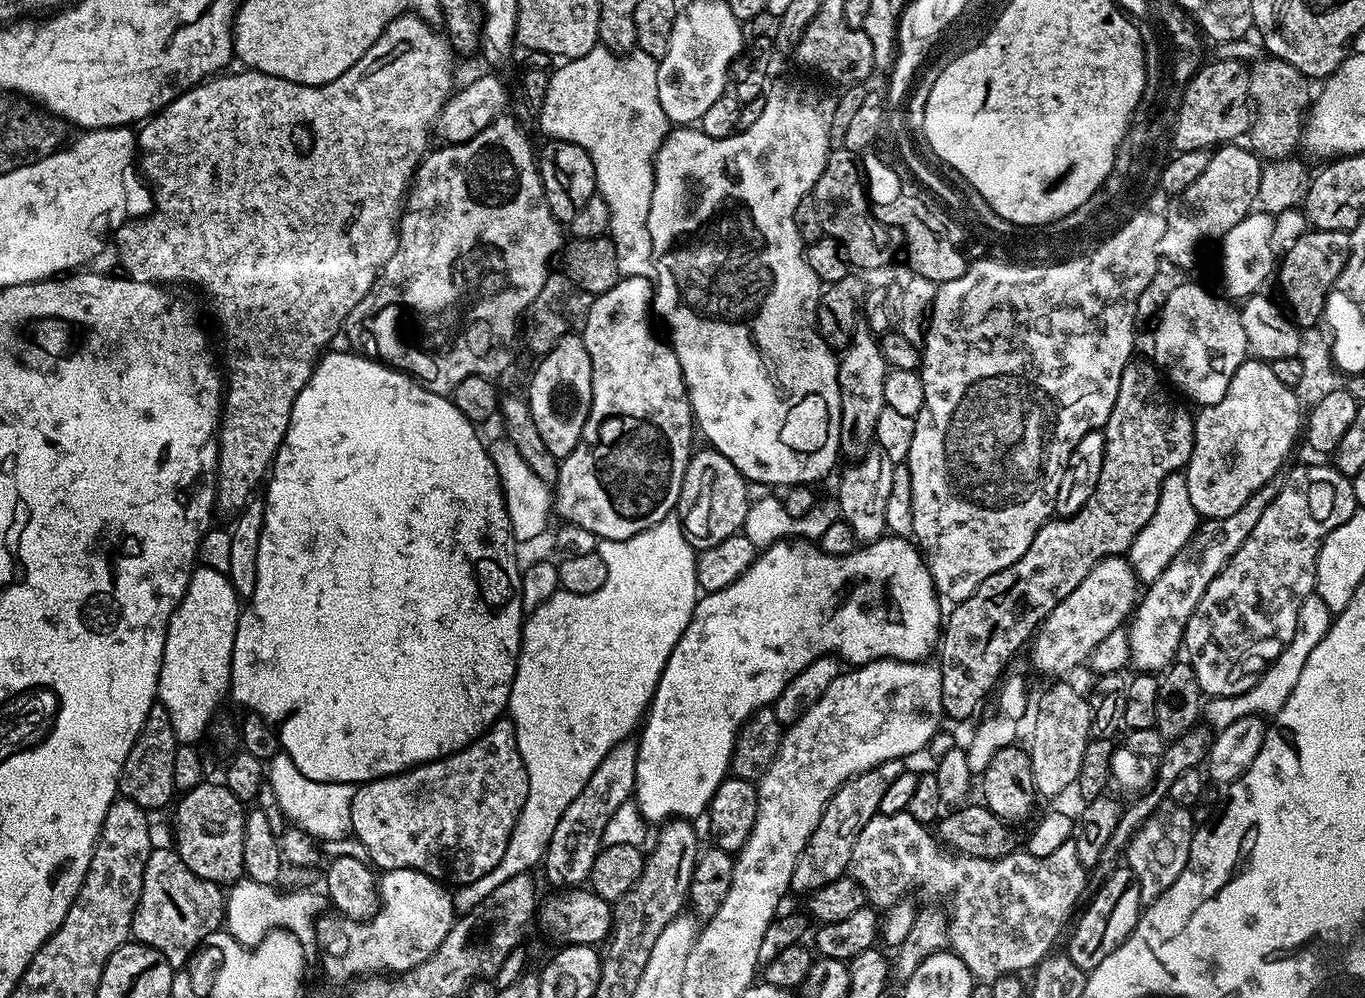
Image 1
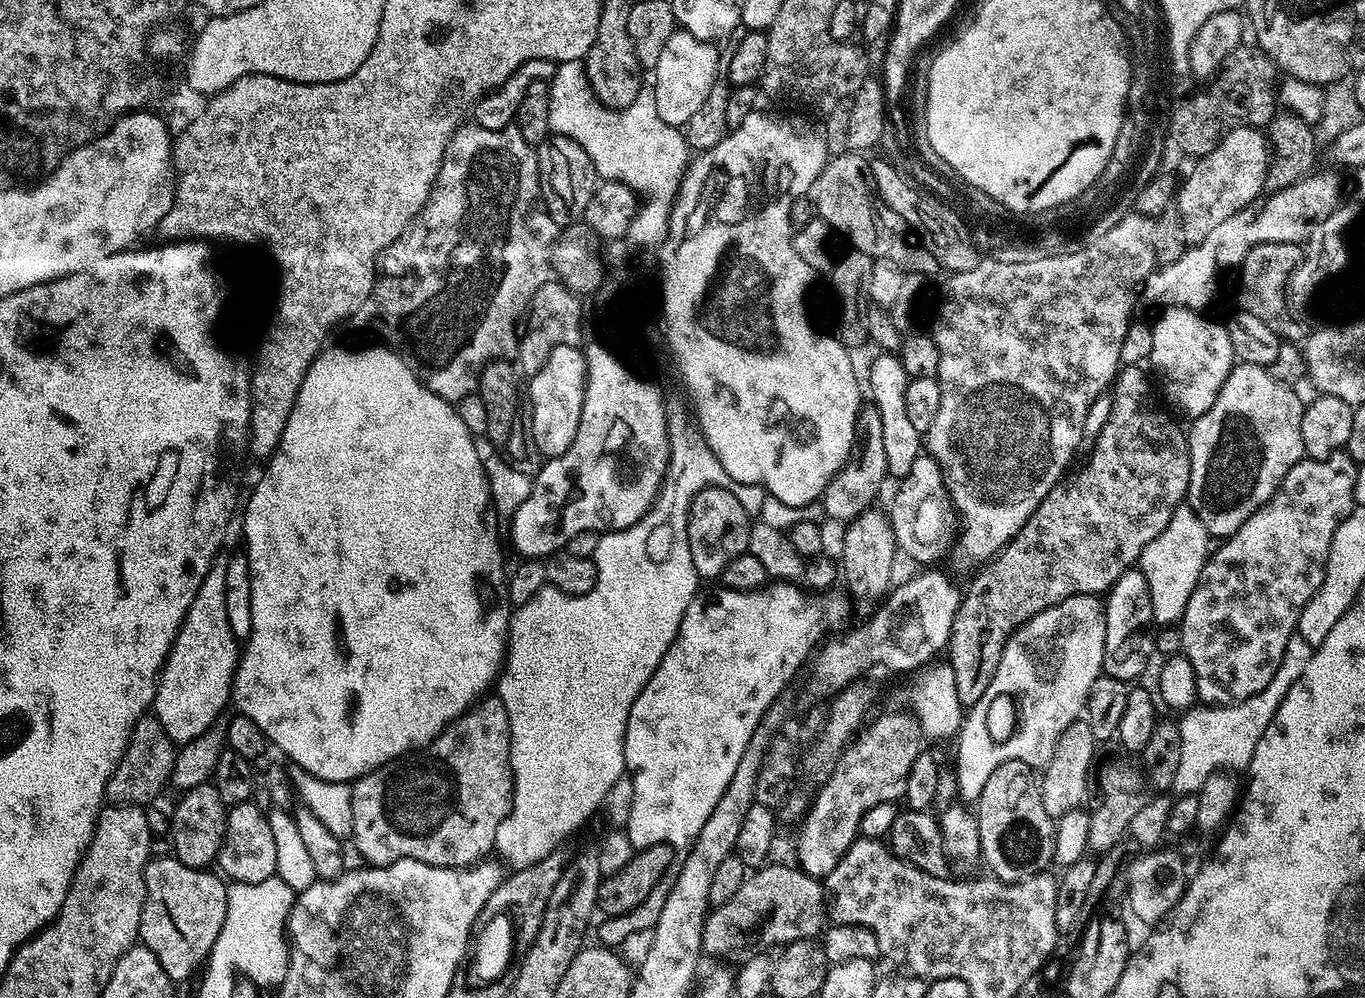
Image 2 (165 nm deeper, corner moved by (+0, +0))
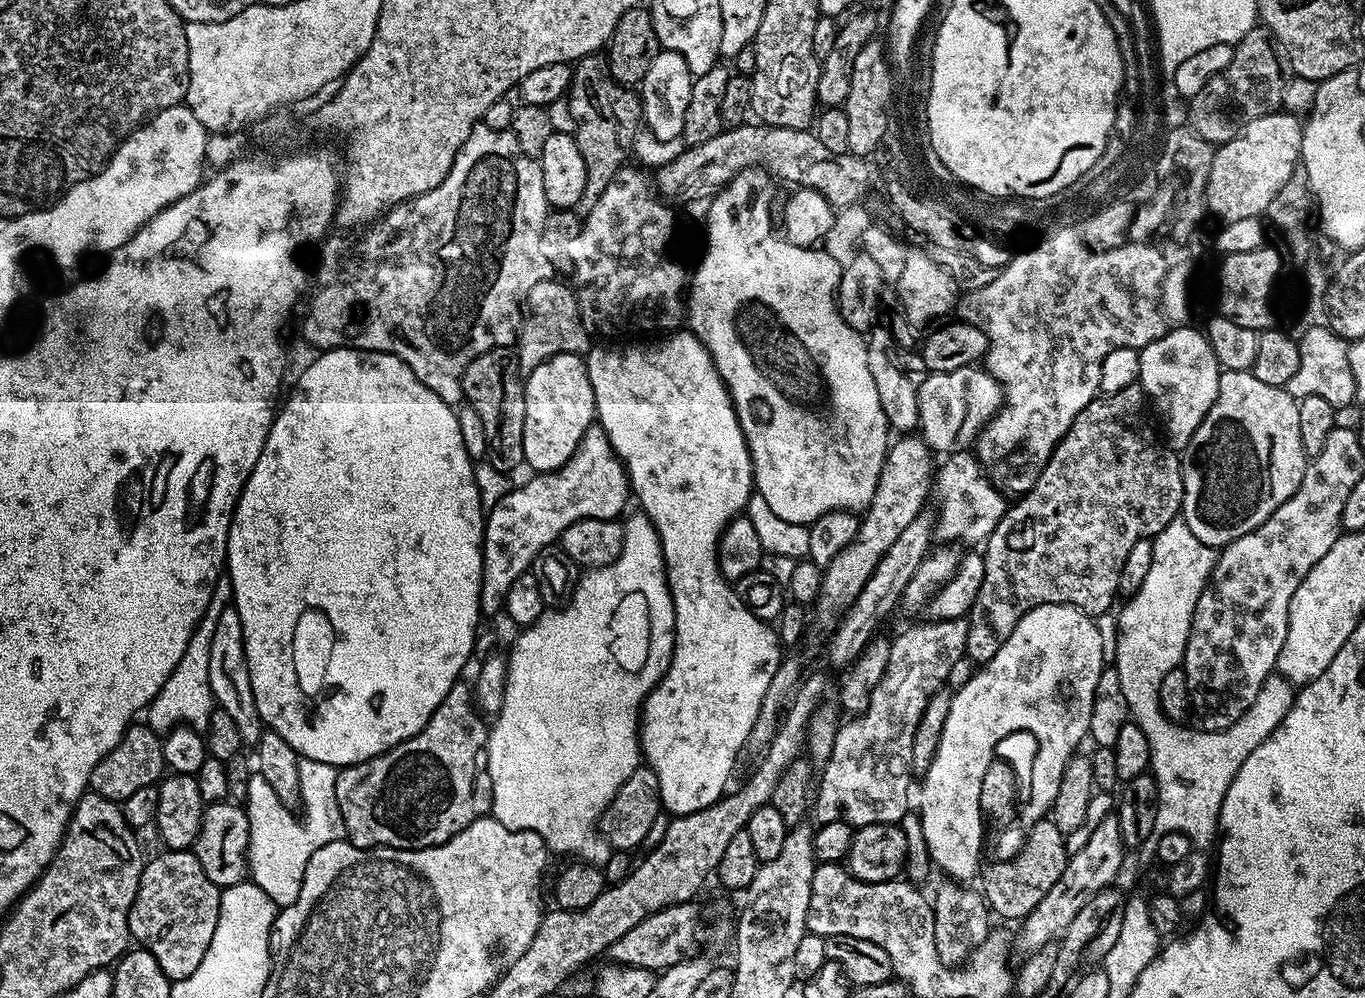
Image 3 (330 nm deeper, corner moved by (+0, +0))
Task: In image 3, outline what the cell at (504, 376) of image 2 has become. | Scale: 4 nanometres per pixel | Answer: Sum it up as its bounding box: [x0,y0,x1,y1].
[460,347,526,474]

